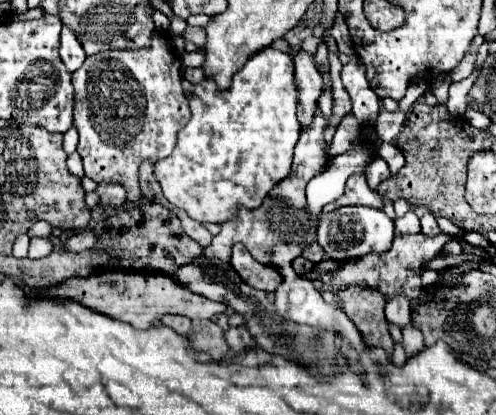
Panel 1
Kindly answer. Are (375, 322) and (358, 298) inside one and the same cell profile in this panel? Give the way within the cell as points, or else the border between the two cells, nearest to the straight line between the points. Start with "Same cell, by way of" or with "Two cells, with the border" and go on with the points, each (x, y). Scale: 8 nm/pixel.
Same cell, by way of (370, 308)

